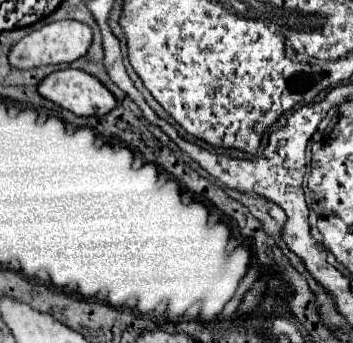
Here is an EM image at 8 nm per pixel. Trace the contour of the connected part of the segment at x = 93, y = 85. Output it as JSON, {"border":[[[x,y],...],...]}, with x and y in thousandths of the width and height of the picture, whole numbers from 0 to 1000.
{"border":[[[181,201],[136,219],[108,265],[147,300],[232,341],[283,341],[329,312],[329,283],[255,213]]]}

